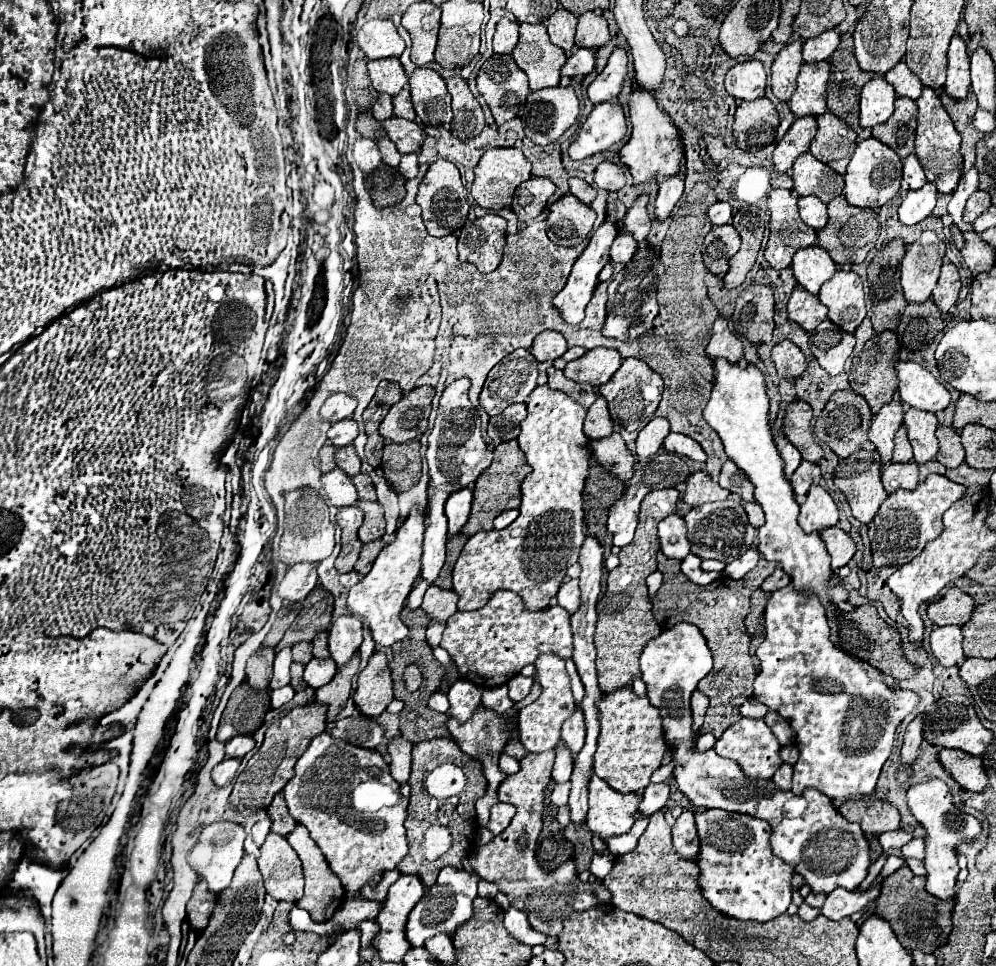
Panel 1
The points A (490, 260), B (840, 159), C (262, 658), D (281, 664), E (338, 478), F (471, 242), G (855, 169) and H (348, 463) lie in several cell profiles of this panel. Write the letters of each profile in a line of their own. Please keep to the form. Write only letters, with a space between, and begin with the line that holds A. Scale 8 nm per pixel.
A F
B
C
D
E
G
H

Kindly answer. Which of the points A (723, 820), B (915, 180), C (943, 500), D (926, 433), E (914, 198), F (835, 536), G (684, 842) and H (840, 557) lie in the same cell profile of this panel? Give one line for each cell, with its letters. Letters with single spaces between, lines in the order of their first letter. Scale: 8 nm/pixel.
A
B
C
D
E
F H
G

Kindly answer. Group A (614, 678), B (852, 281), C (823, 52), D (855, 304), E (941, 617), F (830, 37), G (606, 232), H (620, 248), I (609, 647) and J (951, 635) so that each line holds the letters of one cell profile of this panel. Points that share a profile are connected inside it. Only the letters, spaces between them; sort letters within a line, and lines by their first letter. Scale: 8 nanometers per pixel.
A I
B D
C F
E
G
H
J

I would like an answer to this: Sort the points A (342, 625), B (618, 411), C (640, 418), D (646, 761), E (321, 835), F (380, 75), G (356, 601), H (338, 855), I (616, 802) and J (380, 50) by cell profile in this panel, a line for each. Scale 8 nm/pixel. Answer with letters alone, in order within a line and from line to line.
A
B C
D
E H
F
G
I
J

